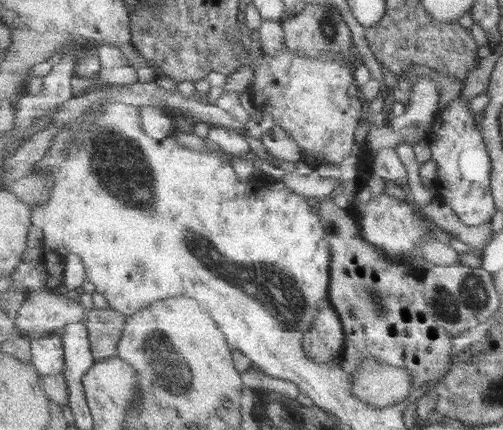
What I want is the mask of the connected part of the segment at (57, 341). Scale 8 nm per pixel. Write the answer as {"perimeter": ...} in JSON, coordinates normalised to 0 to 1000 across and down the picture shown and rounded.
{"perimeter":[[[105,777],[64,788],[64,816],[64,844],[83,872],[109,874],[131,863],[127,784]]]}

